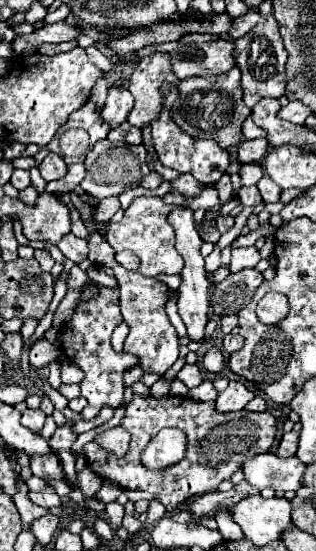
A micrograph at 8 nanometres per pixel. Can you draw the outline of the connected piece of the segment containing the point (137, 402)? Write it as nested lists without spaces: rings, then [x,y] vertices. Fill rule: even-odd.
[[[133,395],[133,399],[121,407],[125,409],[125,415],[119,427],[131,435],[129,453],[125,457],[113,457],[113,453],[101,449],[101,445],[95,441],[89,441],[85,445],[89,469],[123,489],[137,489],[155,495],[169,513],[175,511],[179,503],[213,491],[221,481],[231,479],[245,459],[267,453],[277,435],[277,421],[269,411],[255,413],[241,409],[233,413],[217,413],[217,409],[213,409],[213,401],[195,401],[175,395],[163,399],[155,399],[151,395]],[[163,427],[179,427],[185,431],[189,445],[185,459],[177,465],[169,465],[169,469],[145,469],[145,465],[141,465],[141,453],[145,451],[145,445],[151,441],[151,437],[155,437]]]

